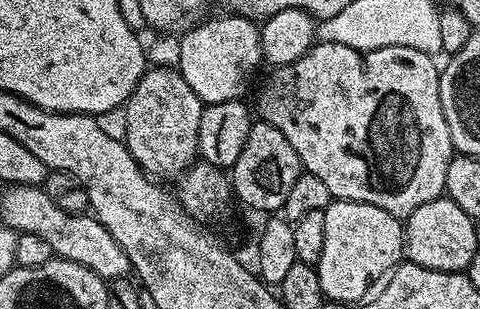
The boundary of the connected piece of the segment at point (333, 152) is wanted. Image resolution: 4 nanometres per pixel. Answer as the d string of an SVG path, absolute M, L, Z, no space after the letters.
M316 41L311 49L307 50L296 62L274 67L270 71L272 74L264 80L263 87L259 90L257 114L262 121L277 128L277 132L281 132L281 136L285 136L289 144L293 144L293 152L297 152L304 171L321 179L329 187L332 199L373 204L377 208L385 208L385 212L390 214L406 216L412 214L417 208L421 208L421 204L429 204L429 200L444 197L447 188L445 172L449 172L449 164L453 157L449 124L445 124L445 112L441 108L441 92L439 91L441 70L438 65L435 67L435 62L436 59L432 55L417 52L417 48L390 46L364 53L362 50L349 48L345 44Z

